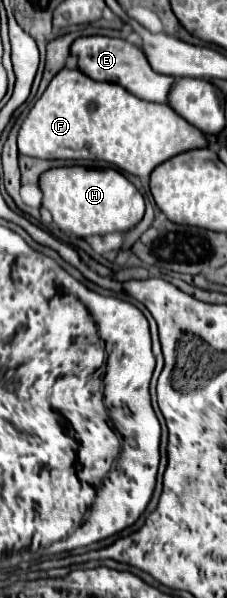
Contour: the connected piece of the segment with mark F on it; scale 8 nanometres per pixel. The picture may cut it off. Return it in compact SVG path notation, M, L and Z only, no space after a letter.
M66 67L58 71L58 75L50 81L48 89L30 109L18 131L18 151L22 155L30 155L36 159L70 159L70 161L100 159L138 177L150 175L152 169L162 161L182 151L198 147L206 147L206 137L202 137L202 131L190 125L186 119L182 119L168 105L148 103L144 99L138 99L118 83L98 83L88 75L84 75L80 69L66 69Z

